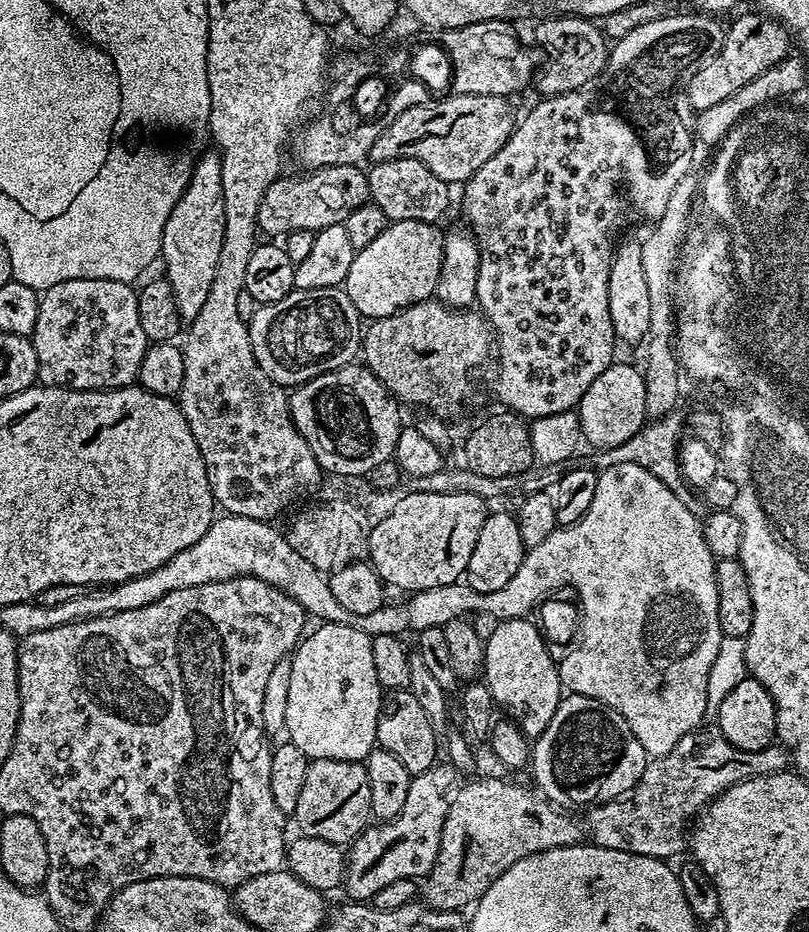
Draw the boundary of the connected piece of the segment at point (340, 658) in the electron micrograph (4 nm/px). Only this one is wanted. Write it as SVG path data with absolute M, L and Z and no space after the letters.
M321 623L311 632L312 629L296 645L290 656L292 662L292 669L290 670L290 694L286 694L286 722L284 723L287 739L294 746L298 746L298 750L302 750L302 754L306 754L314 760L367 761L372 749L377 747L376 727L378 726L378 718L380 717L380 709L382 707L382 689L378 678L374 674L372 637L362 634L362 630L354 630L354 626L342 626L341 624Z

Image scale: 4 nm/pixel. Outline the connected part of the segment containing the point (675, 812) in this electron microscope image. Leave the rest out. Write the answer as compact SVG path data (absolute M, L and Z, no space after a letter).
M701 726L695 732L682 737L674 746L674 750L670 750L670 754L649 759L642 778L619 800L589 807L588 820L586 819L587 835L591 843L597 844L600 848L622 850L630 854L667 861L668 856L678 855L683 848L685 851L690 825L727 788L755 776L769 776L775 772L783 772L789 764L790 753L779 743L773 742L768 748L762 750L742 750L730 743L720 733L719 728Z

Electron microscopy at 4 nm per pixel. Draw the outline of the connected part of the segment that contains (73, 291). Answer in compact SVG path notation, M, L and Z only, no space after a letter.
M74 278L70 282L58 282L58 286L43 289L38 306L38 322L34 326L31 337L32 345L38 358L36 371L39 383L49 388L73 388L79 392L99 392L113 388L126 388L137 383L142 366L142 358L146 354L150 341L146 338L146 330L142 330L142 321L138 318L138 292L132 284L123 284L102 278Z

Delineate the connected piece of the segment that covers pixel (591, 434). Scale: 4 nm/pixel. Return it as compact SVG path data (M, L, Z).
M614 362L590 384L580 399L576 413L581 437L593 449L616 447L636 435L647 421L646 386L643 371L630 364Z

